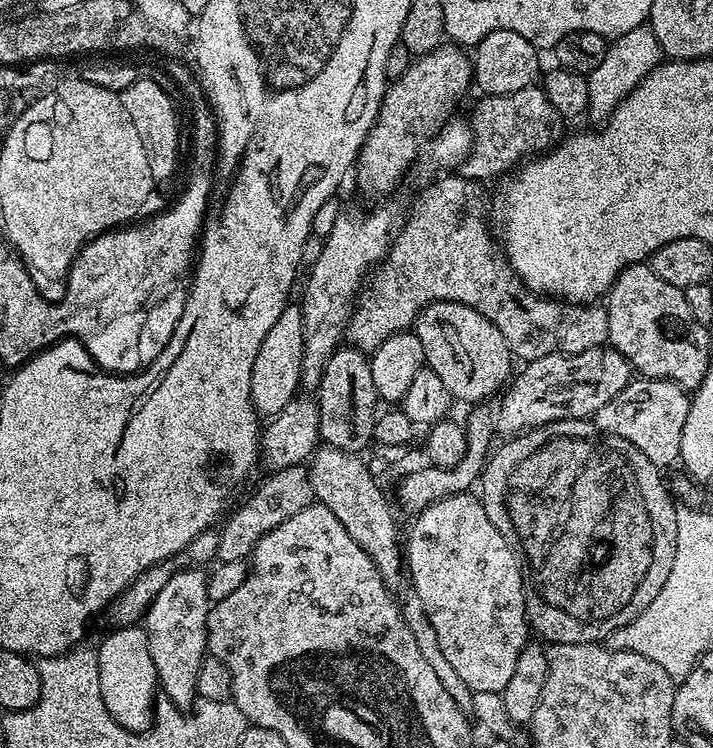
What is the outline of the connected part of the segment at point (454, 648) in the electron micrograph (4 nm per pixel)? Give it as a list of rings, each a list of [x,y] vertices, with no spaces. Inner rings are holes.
[[[459,492],[426,506],[426,510],[422,510],[413,520],[416,521],[413,522],[412,529],[406,532],[406,572],[410,577],[411,591],[416,592],[418,598],[422,598],[426,618],[430,618],[430,626],[434,626],[434,631],[438,633],[438,646],[442,646],[442,654],[446,654],[450,666],[454,666],[454,670],[458,673],[458,678],[462,678],[462,682],[466,682],[466,686],[470,686],[473,692],[482,690],[503,692],[506,682],[510,682],[510,678],[514,675],[518,654],[522,654],[525,644],[530,640],[530,625],[528,617],[524,615],[524,573],[515,552],[506,542],[506,538],[502,538],[502,534],[494,530],[494,522],[486,518],[483,504],[475,495],[468,492]]]

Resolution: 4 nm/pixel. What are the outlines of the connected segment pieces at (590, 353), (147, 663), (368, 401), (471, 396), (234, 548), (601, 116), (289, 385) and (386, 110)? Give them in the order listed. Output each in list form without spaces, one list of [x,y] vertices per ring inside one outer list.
[[[610,346],[583,351],[578,355],[546,355],[543,358],[527,361],[523,368],[511,379],[505,392],[501,395],[500,408],[497,407],[495,431],[504,438],[511,438],[528,432],[530,429],[560,420],[589,419],[619,394],[632,380],[631,364],[624,356]]]
[[[125,624],[111,629],[113,632],[105,638],[96,648],[96,661],[98,662],[98,686],[100,697],[114,722],[131,732],[147,732],[152,726],[156,714],[156,697],[158,685],[156,671],[154,670],[154,658],[150,658],[150,642],[143,626]]]
[[[354,346],[337,348],[336,353],[326,362],[326,370],[318,389],[318,405],[319,439],[327,447],[360,454],[367,444],[373,443],[372,431],[378,415],[378,397],[374,390],[374,374],[370,374],[371,365],[371,359]]]
[[[441,300],[434,302],[420,313],[414,331],[422,342],[426,367],[442,378],[453,401],[465,400],[468,406],[488,402],[496,391],[495,396],[509,383],[513,375],[514,357],[510,346],[506,346],[506,338],[502,338],[494,322],[482,318],[478,310],[470,310],[470,306]]]
[[[304,464],[273,471],[268,477],[270,477],[269,480],[241,506],[237,516],[230,517],[231,515],[229,515],[219,525],[217,561],[248,560],[257,540],[270,534],[270,530],[274,530],[274,526],[282,526],[282,522],[286,522],[286,518],[298,514],[298,510],[302,510],[307,504],[313,503],[312,483],[308,480],[308,469]]]
[[[641,26],[630,30],[630,34],[615,37],[608,45],[606,58],[598,62],[593,72],[587,73],[590,116],[599,122],[607,121],[612,111],[636,89],[638,82],[642,82],[642,78],[646,78],[646,74],[650,74],[650,70],[654,70],[660,63],[662,53],[651,27]]]
[[[286,306],[282,314],[278,314],[278,322],[270,326],[270,334],[262,338],[262,346],[258,346],[258,358],[254,358],[254,370],[250,374],[250,398],[257,417],[273,418],[298,396],[301,391],[303,349],[302,314],[299,307]]]
[[[445,42],[430,54],[417,57],[406,74],[385,89],[379,113],[354,165],[354,177],[364,195],[382,196],[395,188],[423,146],[425,149],[451,119],[454,106],[471,87],[473,78],[469,53]]]

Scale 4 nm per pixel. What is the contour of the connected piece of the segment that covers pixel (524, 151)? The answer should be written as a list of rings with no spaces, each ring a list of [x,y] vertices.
[[[533,86],[518,90],[518,94],[513,96],[481,95],[479,99],[472,108],[472,120],[470,119],[472,151],[458,165],[459,175],[467,180],[495,181],[521,162],[543,154],[560,143],[562,117],[558,110],[554,110],[554,106],[550,106],[550,98],[546,98],[543,87]]]

